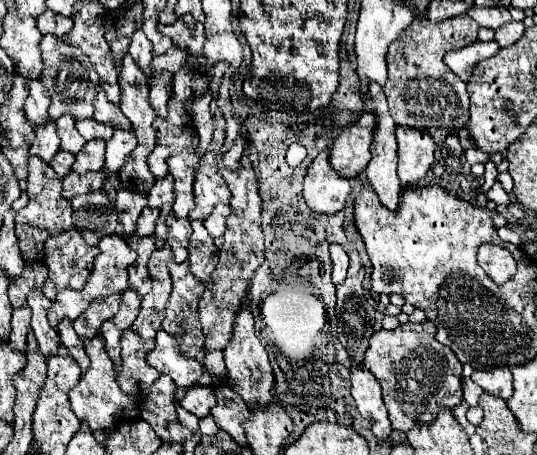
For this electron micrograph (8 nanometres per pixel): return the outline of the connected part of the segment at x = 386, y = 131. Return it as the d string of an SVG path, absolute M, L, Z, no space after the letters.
M369 84L369 100L373 102L373 114L375 114L375 134L373 134L373 144L371 144L371 162L365 170L367 174L367 182L371 184L371 188L375 190L375 194L379 196L381 204L385 204L389 210L395 210L399 206L399 198L401 198L401 184L399 184L399 176L397 176L397 140L395 140L395 120L389 116L389 108L387 108L387 100L385 100L385 92L379 84Z

